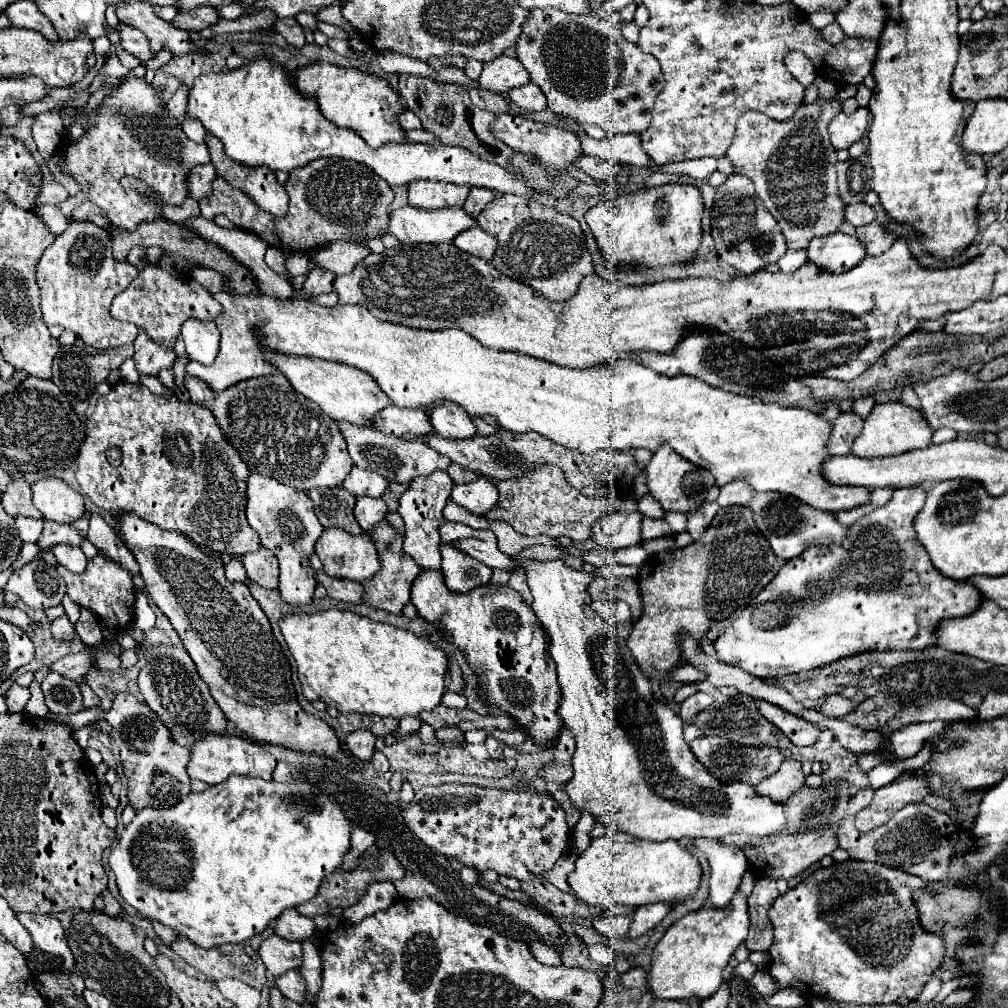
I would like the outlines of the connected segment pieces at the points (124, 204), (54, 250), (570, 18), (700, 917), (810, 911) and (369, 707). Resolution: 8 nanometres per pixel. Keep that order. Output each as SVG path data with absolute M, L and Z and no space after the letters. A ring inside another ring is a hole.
M123 77L121 85L105 99L105 105L107 107L103 107L97 117L97 125L87 135L83 135L77 143L63 143L61 167L83 185L83 191L68 198L59 208L69 218L76 206L89 199L107 213L113 225L131 231L141 221L159 219L159 207L155 203L157 195L169 205L183 203L187 197L187 171L199 163L209 163L209 151L205 145L191 141L183 129L171 125L165 107L157 101L157 89L141 77ZM123 175L143 179L153 193L145 199L133 189L125 191L119 185Z
M69 221L63 235L43 253L39 265L39 287L41 287L41 311L47 325L61 325L73 331L89 347L99 351L131 345L139 333L133 323L115 321L109 315L111 301L117 293L139 275L139 271L127 261L115 261L111 255L109 233L89 221Z
M533 9L523 23L521 35L515 43L517 59L529 71L531 81L545 93L547 109L553 113L563 113L575 117L581 123L597 125L605 133L643 133L649 127L653 103L663 85L659 73L659 61L643 53L637 45L629 43L619 27L595 15L575 15L563 13L559 9Z
M737 891L729 909L705 907L697 913L689 913L677 923L673 923L663 939L653 951L651 971L649 971L649 989L657 999L681 999L701 1003L711 997L723 979L723 971L735 953L735 949L745 941L749 931L749 913L747 897Z
M849 859L829 869L819 869L785 895L779 895L769 911L775 927L775 939L769 947L769 975L777 981L779 989L795 987L801 995L827 997L837 1003L881 1005L895 1003L899 997L913 1001L945 959L943 937L927 933L919 925L919 911L913 903L915 891L931 891L931 885L879 863Z
M339 609L287 613L279 621L279 627L299 665L299 681L307 701L319 699L339 713L367 713L395 719L405 715L415 717L441 703L447 657L441 649L411 631Z

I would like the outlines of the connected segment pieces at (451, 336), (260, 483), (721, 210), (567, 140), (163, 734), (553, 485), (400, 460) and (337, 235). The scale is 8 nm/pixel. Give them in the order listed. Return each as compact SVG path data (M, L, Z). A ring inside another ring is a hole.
M203 267L195 269L193 279L201 283L207 291L211 291L213 297L223 305L223 313L217 319L217 329L221 331L221 349L213 365L206 366L197 361L190 361L186 367L187 371L191 371L189 375L201 379L209 389L217 393L225 391L229 385L235 385L239 381L277 373L277 369L261 357L257 337L251 331L253 327L259 327L265 331L265 343L273 351L337 361L369 373L377 381L377 385L387 393L387 397L393 399L393 403L399 407L427 409L441 399L449 399L465 407L465 411L471 417L493 415L497 417L499 425L507 431L537 431L539 435L555 443L567 445L571 449L577 449L585 455L609 447L617 451L647 449L655 453L659 445L669 443L677 455L681 455L697 467L711 471L719 487L741 479L747 481L755 491L787 493L815 509L833 513L853 509L869 499L869 491L865 487L839 487L823 479L821 465L827 459L825 443L831 435L831 423L823 415L815 415L807 409L781 407L779 403L763 403L759 397L723 391L687 375L665 377L649 367L639 365L633 359L623 359L611 367L559 367L551 365L549 361L527 357L515 351L487 349L463 329L425 331L395 325L389 321L379 321L371 317L371 313L361 305L321 307L315 301L307 301L301 297L281 301L275 297L261 297L253 293L229 295L223 291L223 275Z
M251 473L247 477L247 521L251 529L257 531L261 545L279 561L279 591L281 597L295 605L303 607L311 603L313 591L315 591L315 571L309 563L309 555L315 549L317 537L323 533L323 527L319 525L319 519L315 517L311 499L307 493L299 489L291 489L287 485L281 485L279 481Z
M733 173L723 185L715 189L715 203L711 209L711 235L715 239L715 249L719 257L733 267L739 275L751 275L759 269L765 269L769 263L787 251L783 233L777 221L771 217L749 177Z
M503 113L503 115L497 115L495 121L491 123L489 131L493 133L493 137L497 137L499 141L503 141L505 145L509 145L513 151L517 153L523 153L527 157L535 157L547 171L547 177L553 181L557 179L561 173L567 173L567 167L573 167L575 161L583 155L581 151L581 141L565 131L565 129L559 129L559 127L553 127L553 125L547 125L547 123L535 123L535 121L529 121L525 117L519 117L519 115L513 115L513 113Z
M115 693L113 705L103 715L103 719L113 727L113 739L121 751L119 759L123 773L129 781L127 797L135 811L141 811L145 807L165 809L179 803L185 795L191 793L187 775L189 749L183 749L171 741L169 729L157 719L147 703L141 703L127 693Z
M535 465L535 469L529 469L527 473L511 479L511 481L495 481L491 479L499 489L499 501L493 509L483 513L487 521L505 521L509 523L517 533L521 535L547 535L547 537L561 537L567 535L573 541L587 541L591 539L593 523L599 521L599 517L605 517L613 511L635 511L637 503L629 497L585 497L575 487L571 487L563 475L563 471L557 465Z
M339 421L339 427L343 429L343 435L347 441L347 451L353 459L353 463L361 469L375 471L381 477L387 477L387 481L409 483L419 475L427 475L427 473L433 473L437 469L447 469L451 465L449 457L443 457L435 449L427 447L423 441L405 441L405 439L395 437L395 435L383 435L375 429L359 427L359 425L353 425L347 421Z
M335 157L311 161L311 165L295 169L289 175L287 195L289 213L285 217L273 217L271 213L259 209L239 189L233 189L227 181L223 181L223 177L215 177L211 197L201 201L199 209L205 219L213 219L217 213L221 213L235 227L259 235L269 247L295 253L307 253L311 249L325 247L329 243L341 241L343 235L375 239L387 233L393 191L387 181L355 161Z

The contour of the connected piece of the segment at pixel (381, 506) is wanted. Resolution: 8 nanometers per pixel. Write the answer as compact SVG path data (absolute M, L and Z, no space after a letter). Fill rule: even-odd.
M357 497L357 503L355 503L355 519L359 523L359 527L369 533L379 521L383 521L385 513L387 513L387 505L385 501L379 497L379 499L373 499L373 497Z

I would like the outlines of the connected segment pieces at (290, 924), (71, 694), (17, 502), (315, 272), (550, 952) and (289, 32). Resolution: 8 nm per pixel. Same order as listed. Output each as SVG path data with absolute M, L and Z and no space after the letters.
M287 909L275 923L275 933L289 941L305 941L313 935L313 919L297 913L297 909Z
M49 673L41 683L45 705L51 713L79 713L83 711L83 695L79 687L59 673Z
M25 481L11 483L7 487L7 493L3 495L1 505L13 517L15 515L23 515L23 517L31 517L31 519L39 519L41 517L41 513L31 503L31 485L25 483Z
M311 267L307 281L301 287L303 297L317 297L321 293L331 293L333 291L333 279L335 279L335 275L331 275L331 271Z
M529 941L527 945L529 945L529 949L531 949L533 953L537 953L537 957L539 957L541 963L547 963L547 965L561 965L559 953L557 953L555 949L545 947L545 945L539 943L539 941Z
M295 17L291 19L275 19L275 31L279 35L283 35L287 39L287 43L295 49L301 49L305 45L305 35L303 35L303 29L301 25L295 21Z

